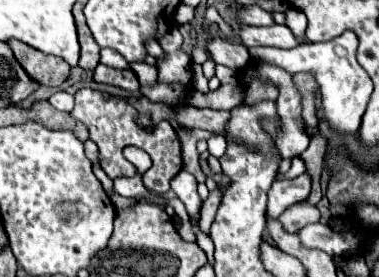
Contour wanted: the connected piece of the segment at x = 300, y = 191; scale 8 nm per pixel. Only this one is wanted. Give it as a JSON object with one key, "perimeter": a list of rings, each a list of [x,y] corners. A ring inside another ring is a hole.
{"perimeter":[[[303,172],[301,176],[291,180],[275,180],[269,190],[267,214],[271,218],[279,218],[279,214],[285,212],[289,206],[308,198],[312,184],[313,178],[309,172]]]}

